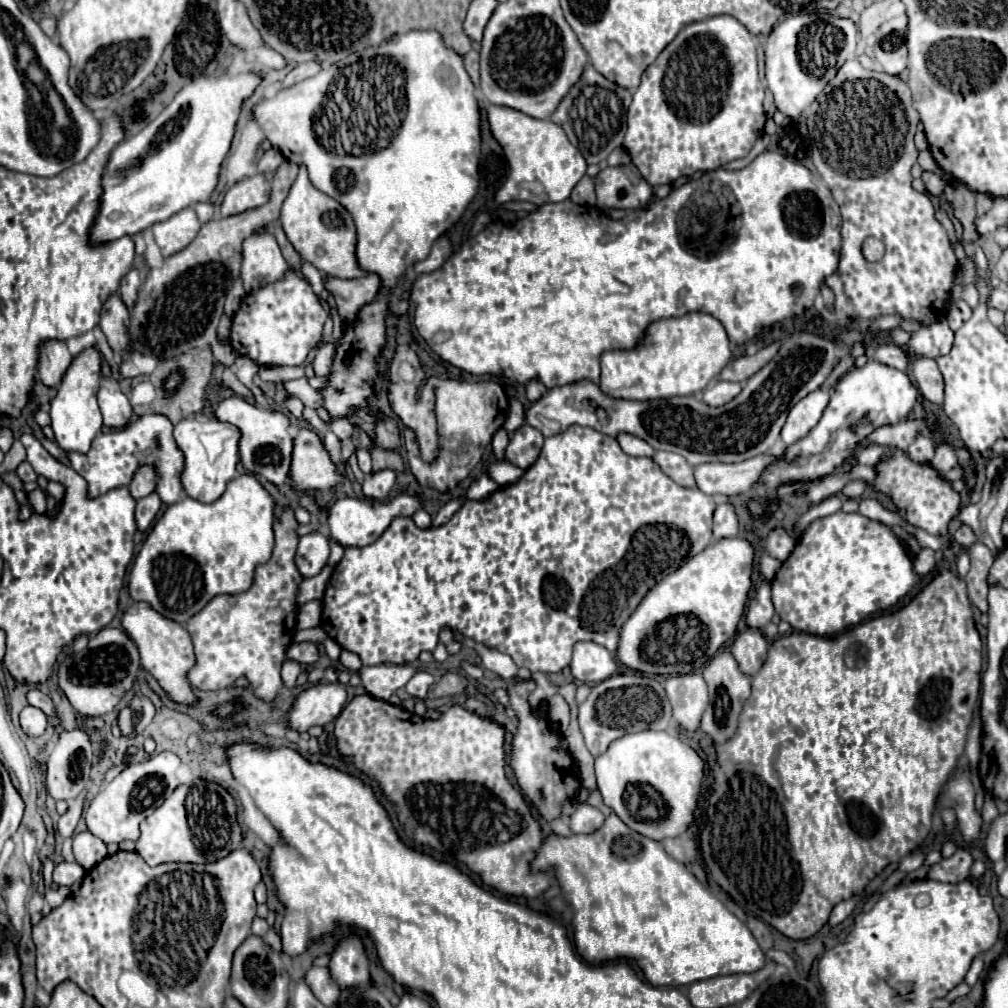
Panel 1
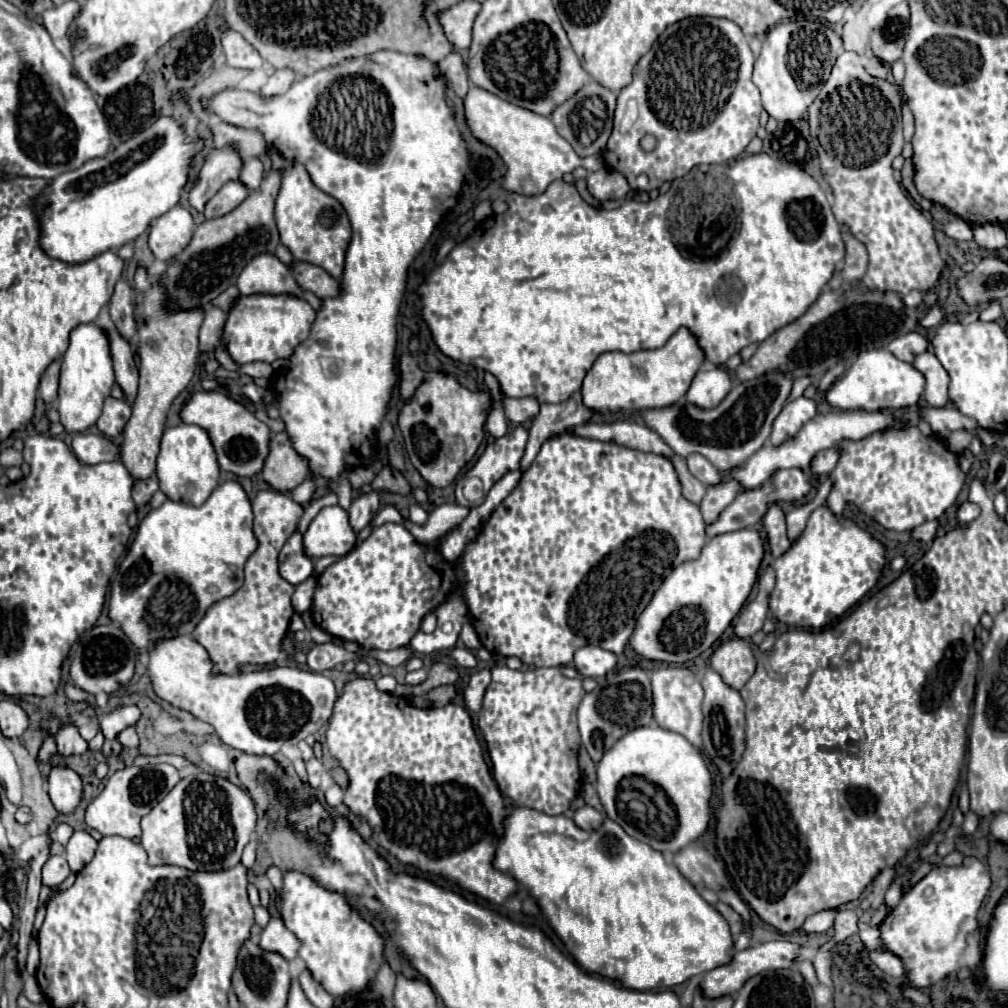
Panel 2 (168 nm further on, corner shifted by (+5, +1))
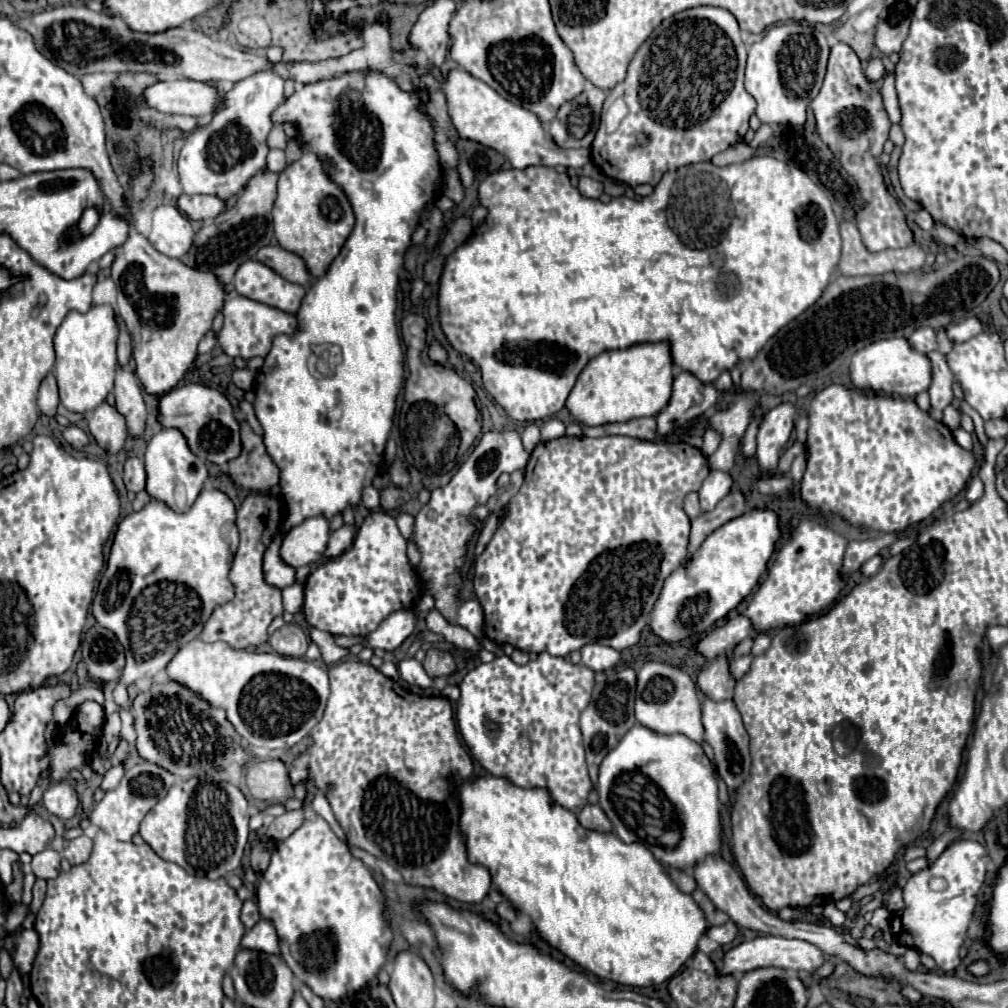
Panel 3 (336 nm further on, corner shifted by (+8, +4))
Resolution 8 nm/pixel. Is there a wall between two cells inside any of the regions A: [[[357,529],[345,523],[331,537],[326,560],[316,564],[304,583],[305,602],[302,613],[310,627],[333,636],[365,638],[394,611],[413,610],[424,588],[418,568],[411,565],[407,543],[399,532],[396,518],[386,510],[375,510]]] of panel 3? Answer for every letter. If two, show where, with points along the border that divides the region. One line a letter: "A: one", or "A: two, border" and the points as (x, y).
A: two, border (356, 528), (352, 543), (348, 548), (326, 560)

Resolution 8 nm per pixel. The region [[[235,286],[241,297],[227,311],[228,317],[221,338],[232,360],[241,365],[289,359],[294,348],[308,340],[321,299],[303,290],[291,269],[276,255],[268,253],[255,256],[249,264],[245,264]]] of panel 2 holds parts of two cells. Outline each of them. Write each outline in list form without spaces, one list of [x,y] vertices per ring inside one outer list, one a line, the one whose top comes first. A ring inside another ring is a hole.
[[[273,254],[255,256],[249,264],[245,264],[235,286],[241,296],[286,294],[305,300],[316,311],[321,305],[321,299],[312,292],[303,290],[297,284],[291,269]]]
[[[286,294],[241,296],[235,303],[227,311],[228,317],[221,341],[232,360],[240,365],[289,359],[294,348],[308,340],[316,317],[316,310],[308,302]]]

